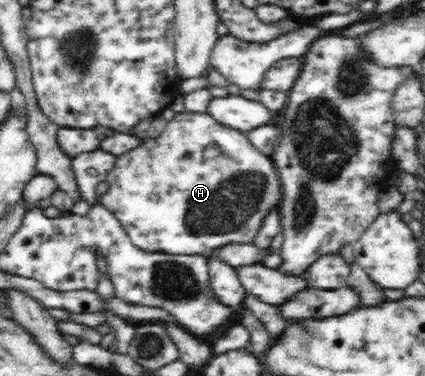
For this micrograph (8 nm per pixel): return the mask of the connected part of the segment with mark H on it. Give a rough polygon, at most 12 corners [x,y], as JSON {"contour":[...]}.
{"contour":[[210,112],[116,158],[99,204],[146,252],[250,243],[275,163]]}

